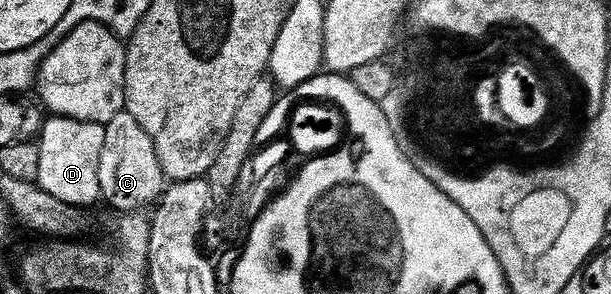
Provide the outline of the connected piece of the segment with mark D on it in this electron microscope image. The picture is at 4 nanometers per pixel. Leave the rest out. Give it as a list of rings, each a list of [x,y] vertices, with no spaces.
[[[50,115],[41,125],[39,139],[39,174],[36,183],[47,194],[59,198],[59,202],[90,206],[98,203],[99,150],[103,150],[105,126],[95,122],[83,122],[66,116]]]

